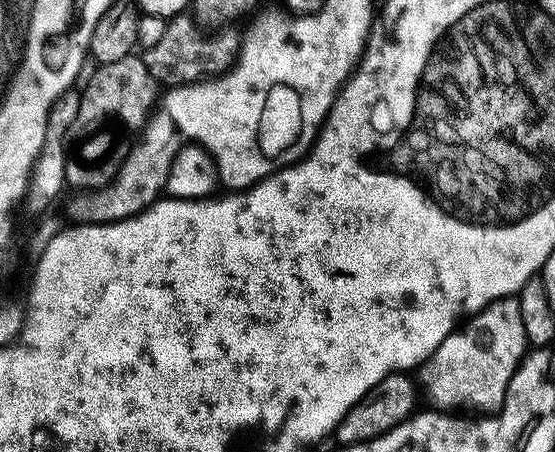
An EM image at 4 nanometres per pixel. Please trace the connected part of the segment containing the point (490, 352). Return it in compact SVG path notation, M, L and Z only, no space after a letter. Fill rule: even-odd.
M515 297L498 299L482 307L476 315L470 316L462 325L455 328L441 345L418 368L418 382L427 389L428 395L439 409L459 409L455 407L472 407L475 413L495 413L503 406L509 381L519 368L523 356L528 354L529 344L525 337L525 325L521 325L521 309Z

